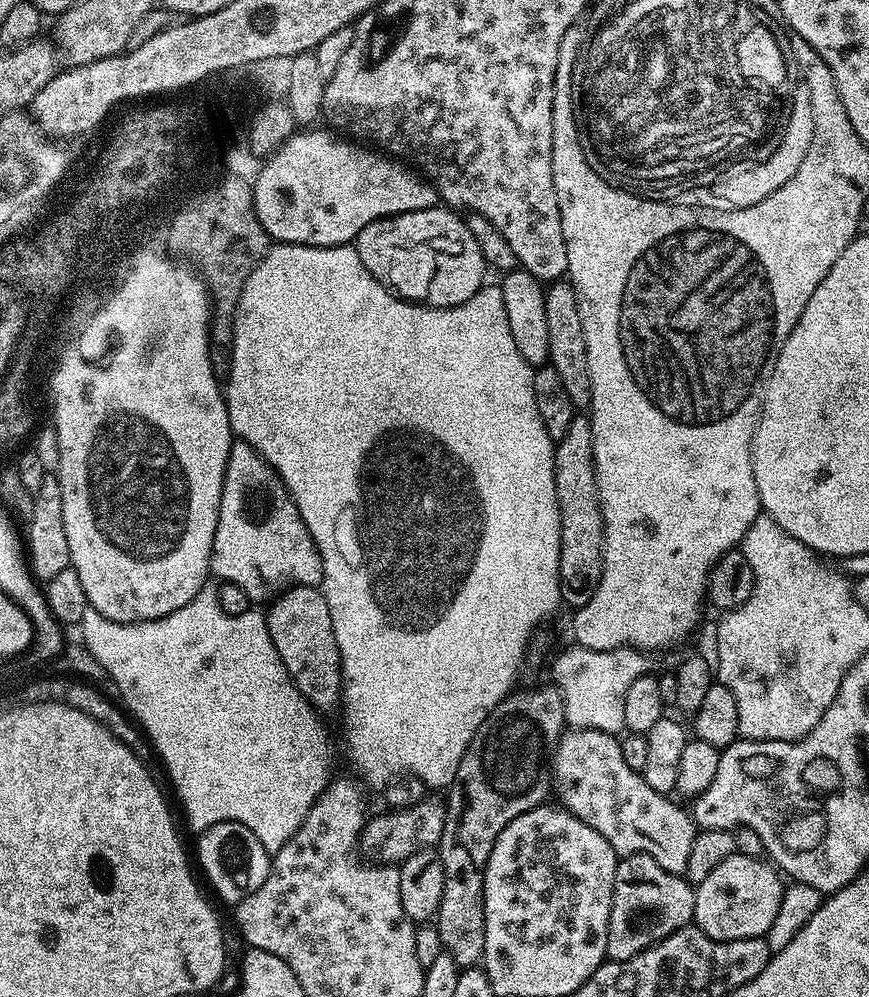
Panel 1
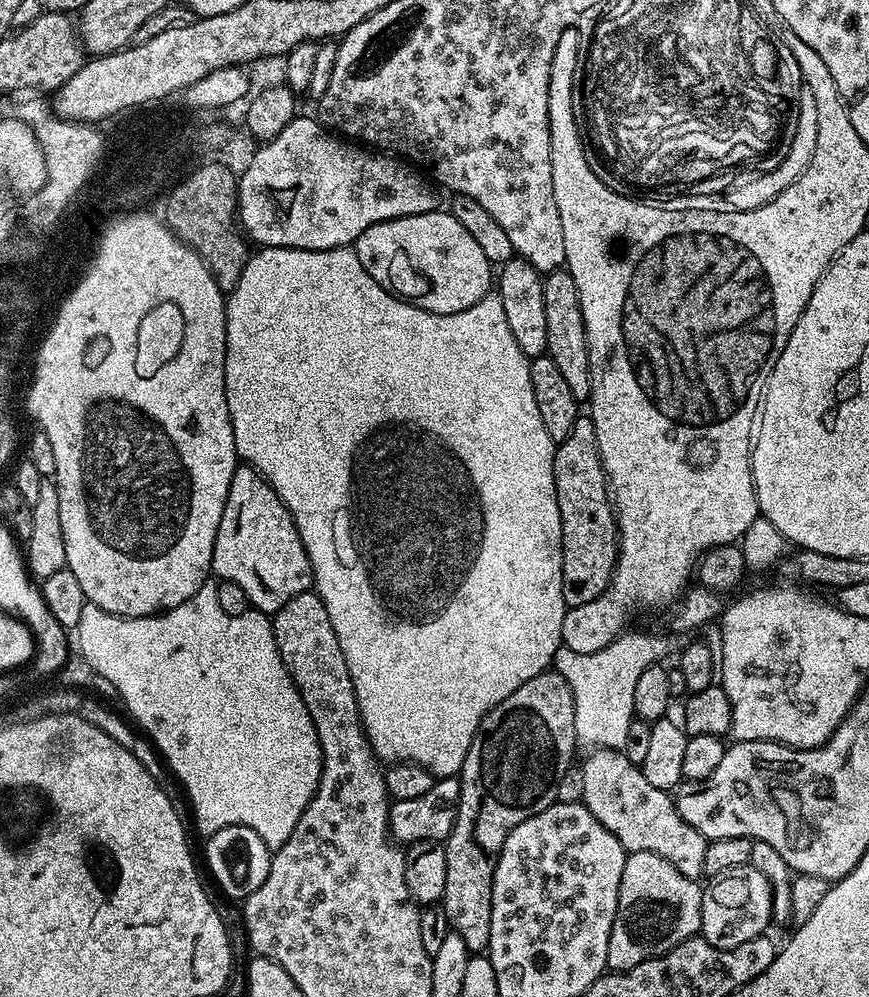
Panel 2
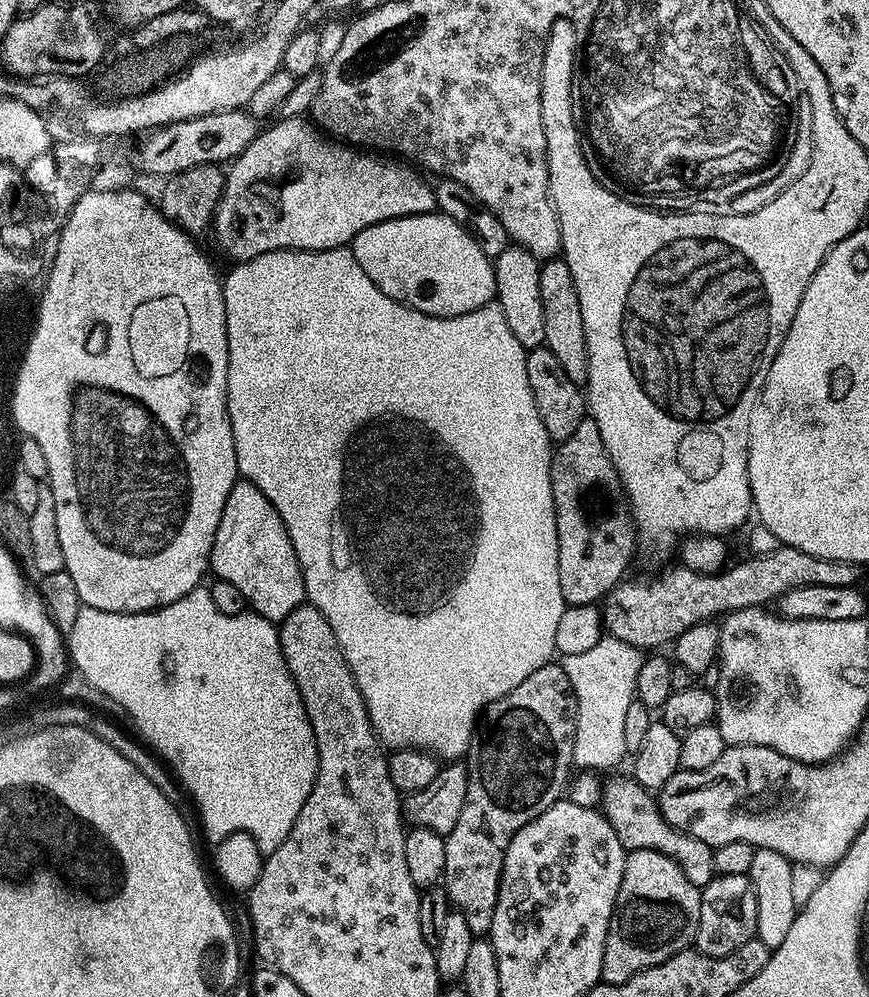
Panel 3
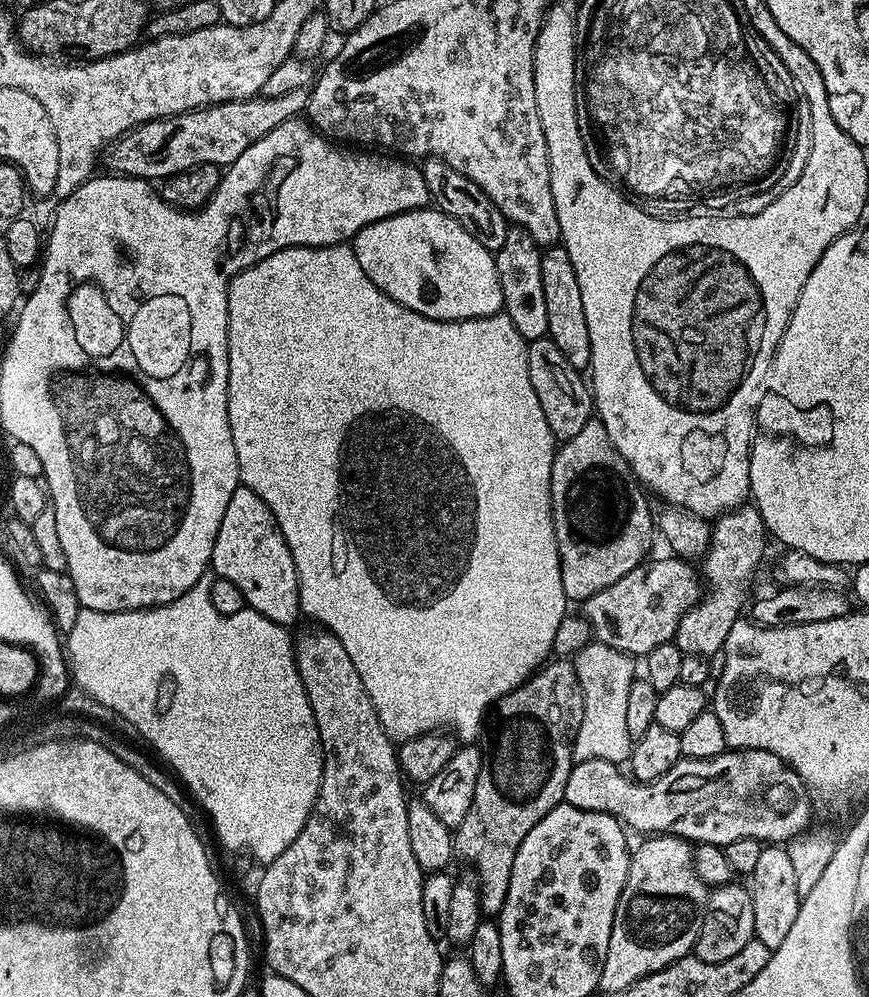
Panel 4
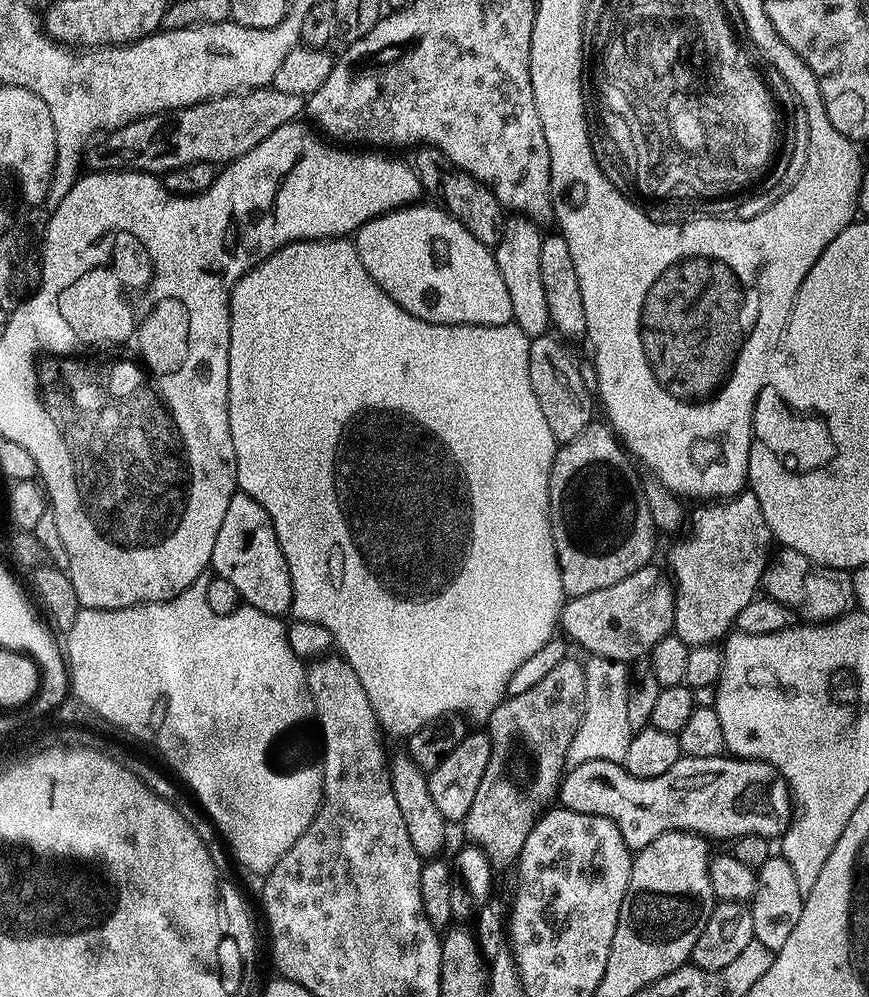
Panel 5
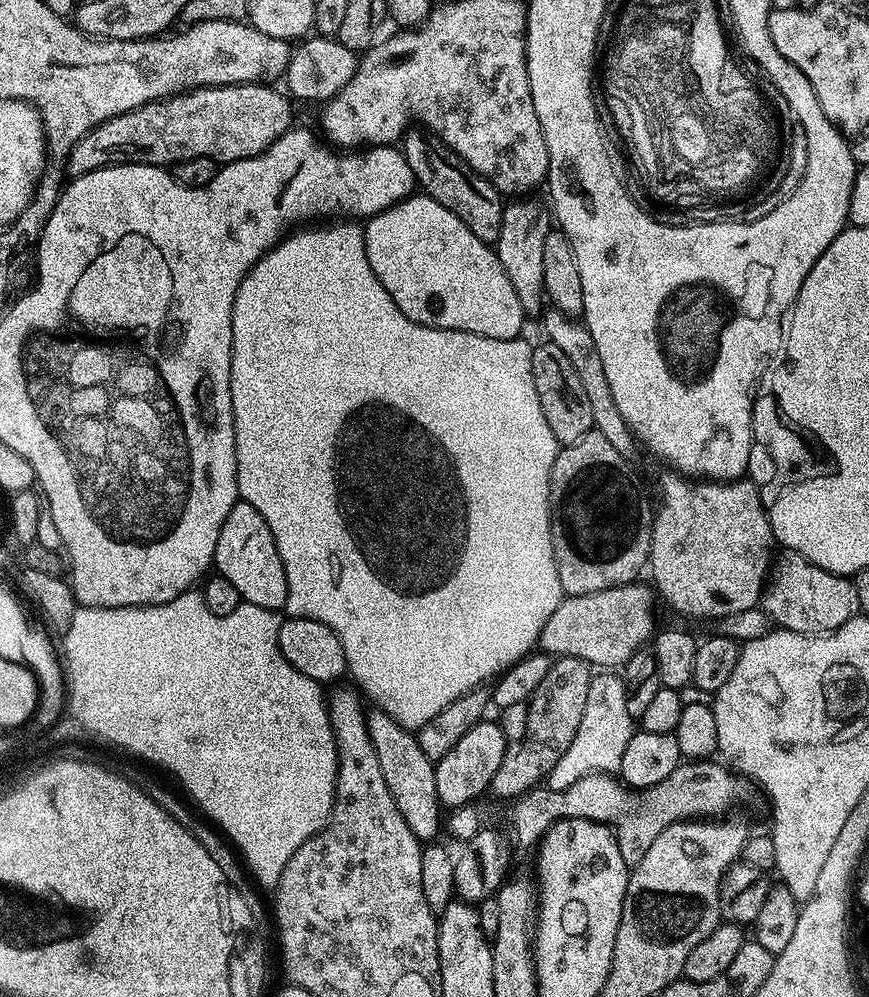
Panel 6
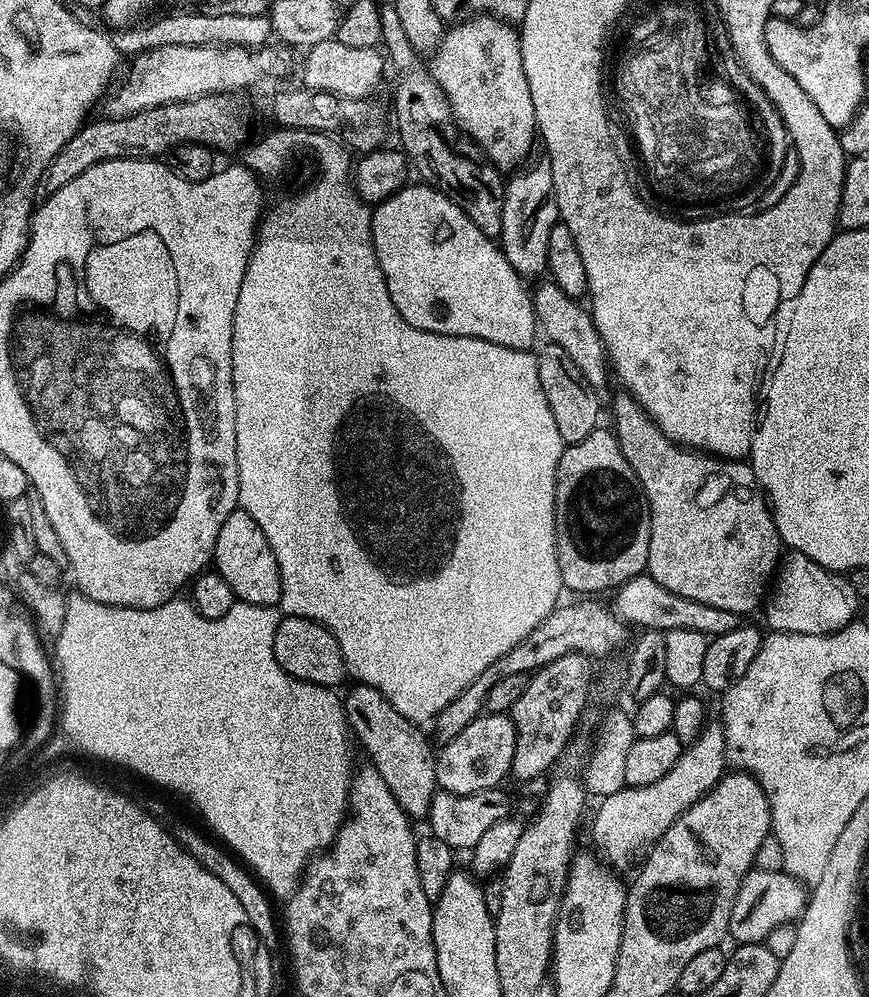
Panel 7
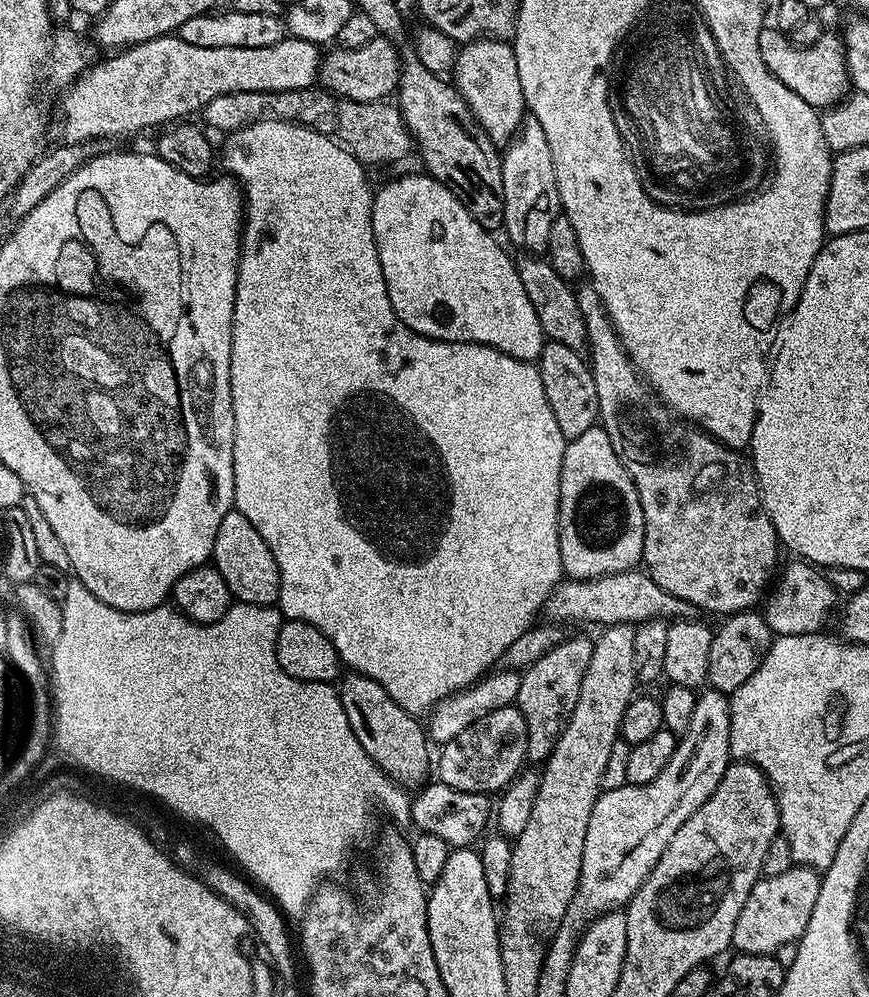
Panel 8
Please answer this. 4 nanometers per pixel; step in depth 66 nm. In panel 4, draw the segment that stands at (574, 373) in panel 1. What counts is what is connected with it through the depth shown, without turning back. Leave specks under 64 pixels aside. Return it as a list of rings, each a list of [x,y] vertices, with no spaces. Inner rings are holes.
[[[548,246],[541,251],[542,294],[546,294],[546,322],[548,336],[562,350],[568,365],[584,370],[592,363],[590,354],[590,330],[586,330],[586,310],[582,310],[582,290],[578,290],[578,278],[570,262],[570,254],[562,246]]]

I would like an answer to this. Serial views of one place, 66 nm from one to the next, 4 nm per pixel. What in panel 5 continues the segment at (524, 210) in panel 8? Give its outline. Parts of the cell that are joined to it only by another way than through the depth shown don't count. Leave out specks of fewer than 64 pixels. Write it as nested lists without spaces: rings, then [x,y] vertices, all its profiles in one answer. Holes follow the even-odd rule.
[[[512,214],[503,221],[500,241],[494,245],[496,268],[500,271],[500,277],[506,286],[506,294],[510,294],[510,310],[512,311],[511,323],[522,329],[524,335],[529,338],[545,335],[550,328],[548,322],[550,310],[546,306],[546,290],[542,290],[542,270],[538,266],[541,239],[541,229],[533,224],[528,217]]]

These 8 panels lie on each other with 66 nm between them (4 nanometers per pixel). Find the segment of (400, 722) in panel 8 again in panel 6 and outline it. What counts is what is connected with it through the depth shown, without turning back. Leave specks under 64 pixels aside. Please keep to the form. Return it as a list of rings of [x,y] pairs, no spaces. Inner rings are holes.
[[[379,710],[367,713],[366,721],[370,742],[378,754],[378,766],[382,766],[382,778],[390,786],[390,794],[398,806],[398,814],[406,818],[406,826],[421,842],[432,842],[442,832],[442,805],[438,798],[436,785],[436,766],[433,760],[423,753],[417,740],[417,733],[411,728],[404,728],[390,714]]]

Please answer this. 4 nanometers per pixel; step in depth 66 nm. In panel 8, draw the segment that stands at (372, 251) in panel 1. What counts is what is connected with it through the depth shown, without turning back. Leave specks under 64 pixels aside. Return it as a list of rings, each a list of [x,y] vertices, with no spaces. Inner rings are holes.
[[[417,170],[413,176],[400,176],[397,180],[382,185],[381,188],[377,187],[372,198],[372,225],[374,226],[374,242],[378,246],[378,262],[382,262],[382,274],[386,278],[386,290],[390,294],[390,306],[394,306],[394,314],[406,327],[420,336],[429,336],[431,340],[445,340],[451,344],[454,342],[485,344],[515,360],[539,361],[546,337],[542,330],[542,322],[538,322],[538,314],[534,314],[534,306],[530,303],[530,298],[526,298],[526,289],[522,287],[522,278],[518,278],[513,257],[511,255],[508,257],[504,253],[505,245],[503,243],[500,245],[492,237],[495,235],[489,229],[474,222],[470,210],[466,210],[466,206],[462,206],[462,202],[458,202],[458,198],[454,198],[454,194],[446,190],[442,182]]]

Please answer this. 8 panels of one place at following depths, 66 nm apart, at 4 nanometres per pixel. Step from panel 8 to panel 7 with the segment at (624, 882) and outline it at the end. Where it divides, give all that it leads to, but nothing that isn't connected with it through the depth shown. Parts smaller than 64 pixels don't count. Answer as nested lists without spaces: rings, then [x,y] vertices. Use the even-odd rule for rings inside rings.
[[[712,718],[705,723],[700,737],[681,751],[670,774],[658,778],[658,782],[650,782],[650,786],[625,786],[620,792],[605,796],[597,803],[600,805],[597,806],[596,817],[592,820],[595,851],[613,869],[626,867],[636,855],[639,857],[662,834],[666,834],[666,830],[670,830],[673,822],[687,808],[694,806],[706,793],[711,792],[725,772],[724,726],[719,719]]]

